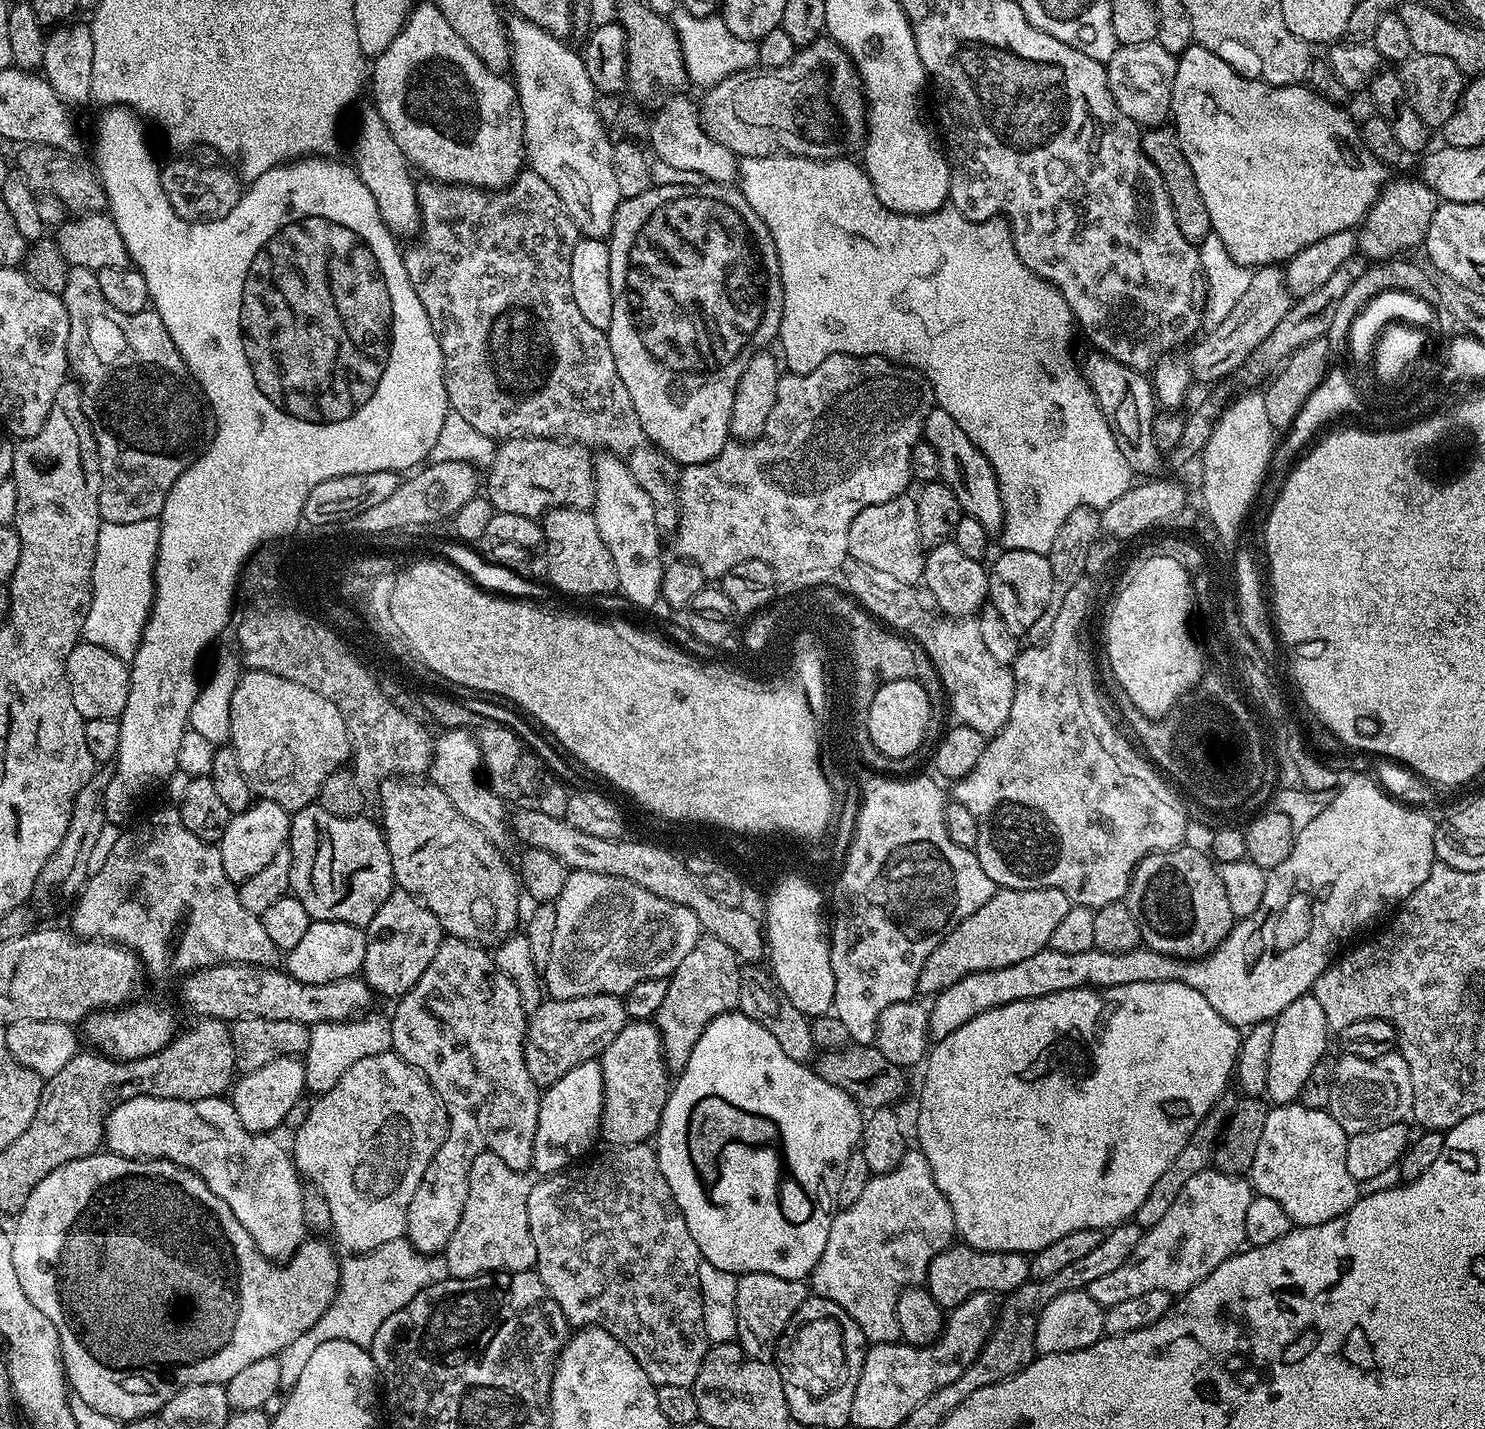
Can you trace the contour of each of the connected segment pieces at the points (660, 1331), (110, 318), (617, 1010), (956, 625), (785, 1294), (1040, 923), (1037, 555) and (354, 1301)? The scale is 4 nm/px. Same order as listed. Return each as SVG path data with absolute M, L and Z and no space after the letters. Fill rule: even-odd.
M645 1142L616 1146L608 1151L612 1152L590 1161L589 1164L577 1163L563 1172L545 1176L539 1182L533 1183L528 1203L528 1221L536 1251L534 1271L539 1276L542 1286L546 1286L548 1296L554 1298L554 1302L558 1302L559 1315L566 1317L569 1325L599 1326L606 1329L611 1336L622 1341L626 1350L630 1350L630 1354L634 1354L638 1366L642 1366L642 1370L646 1370L646 1374L652 1379L653 1384L691 1388L698 1378L702 1358L710 1347L702 1314L702 1298L700 1297L698 1266L701 1258L698 1242L694 1242L694 1238L690 1238L690 1226L686 1226L686 1218L682 1214L682 1210L678 1210L678 1202L674 1202L674 1194L670 1194L670 1182L666 1182L666 1178L662 1174L655 1147L651 1143Z
M69 267L62 299L70 322L68 367L84 394L84 413L96 439L94 452L100 455L98 510L101 521L125 524L155 520L164 509L166 494L170 494L174 482L178 482L180 475L200 455L200 436L208 442L216 433L212 410L182 354L178 354L170 330L166 330L155 310L138 314L122 314L122 310L114 310L114 306L102 298L102 290L98 290L96 273L88 268Z
M594 994L569 1000L545 999L528 1018L526 1055L530 1078L534 1078L541 1089L549 1088L554 1082L570 1074L574 1066L603 1056L610 1042L614 1042L614 1038L622 1034L624 1025L629 1020L624 1001L619 996Z
M940 618L933 623L934 646L930 650L932 664L937 668L942 686L947 696L947 707L951 715L959 723L978 730L986 738L991 738L1006 726L1010 718L1010 706L1014 706L1014 678L1009 665L997 662L986 647L986 641L982 639L982 630L978 630L976 618Z
M765 1272L743 1273L736 1281L736 1340L745 1354L771 1361L790 1318L809 1295L810 1288L804 1280L778 1278L778 1274Z
M1000 888L986 902L986 906L978 906L970 918L963 920L959 926L950 933L926 958L926 966L922 966L922 974L918 974L918 989L921 993L929 992L935 994L954 986L963 976L969 976L971 972L981 972L982 970L995 970L1002 966L1014 966L1018 962L1026 962L1026 958L1034 958L1043 948L1048 947L1050 934L1062 922L1066 910L1073 907L1072 901L1062 894L1062 890L1057 888L1039 888L1038 890L1018 890L1017 888Z
M1034 550L1001 551L1001 556L993 562L988 572L988 595L990 603L1006 621L1006 627L1018 637L1027 637L1030 626L1046 610L1050 594L1054 590L1054 574L1050 574L1050 562L1047 555Z
M406 1238L386 1242L386 1246L378 1246L372 1252L348 1254L340 1260L340 1286L336 1297L322 1318L306 1330L290 1346L286 1346L278 1354L282 1366L281 1389L291 1390L298 1382L298 1374L302 1374L302 1366L310 1359L310 1354L322 1346L322 1342L341 1340L354 1342L359 1348L371 1349L374 1334L378 1334L378 1326L390 1318L406 1302L414 1298L426 1286L449 1279L448 1263L443 1255L420 1252Z

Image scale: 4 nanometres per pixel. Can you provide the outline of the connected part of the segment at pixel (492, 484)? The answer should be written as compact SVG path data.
M513 438L503 441L497 447L496 456L486 472L486 488L487 484L486 495L496 512L540 518L552 508L591 509L592 503L596 500L594 456L589 449L571 442L539 438Z

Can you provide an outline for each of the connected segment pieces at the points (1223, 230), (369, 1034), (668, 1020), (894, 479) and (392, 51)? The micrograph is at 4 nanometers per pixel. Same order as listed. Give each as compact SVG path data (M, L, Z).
M1193 43L1192 47L1181 52L1176 62L1174 86L1172 87L1171 119L1174 121L1176 137L1182 146L1182 154L1186 154L1186 162L1190 162L1190 170L1194 170L1194 178L1198 182L1198 191L1202 193L1202 202L1206 202L1206 210L1210 214L1212 231L1222 238L1222 246L1226 246L1226 254L1234 258L1241 266L1249 270L1265 266L1280 266L1297 256L1306 246L1314 246L1322 238L1330 234L1338 234L1338 230L1352 230L1368 215L1381 188L1386 183L1386 165L1374 158L1360 137L1357 121L1351 120L1344 113L1343 107L1331 104L1323 95L1321 97L1311 87L1304 84L1287 84L1277 88L1275 84L1264 84L1261 80L1248 80L1240 76L1222 58L1218 58L1201 44Z
M366 1014L361 1018L342 1022L322 1022L309 1027L308 1051L302 1056L304 1086L309 1093L329 1092L338 1082L338 1078L342 1078L342 1074L346 1074L346 1070L354 1066L354 1062L362 1062L362 1058L370 1058L374 1054L392 1051L391 1019L387 1015L372 1015Z
M701 935L700 941L682 958L682 962L667 977L668 989L662 1006L658 1006L654 1023L660 1029L664 1043L664 1059L673 1073L679 1072L690 1062L690 1054L702 1038L702 1030L722 1014L733 1011L738 1005L738 986L742 961L722 942L722 938Z
M834 354L805 376L791 374L781 375L778 382L778 394L774 402L774 410L768 419L764 436L751 442L729 442L724 449L710 462L705 464L689 464L680 474L680 499L678 501L678 529L676 534L676 548L681 557L692 560L700 567L706 578L723 578L738 562L766 562L776 571L777 581L781 585L793 584L796 590L816 590L827 585L832 575L839 573L849 559L848 539L850 538L850 522L858 518L866 506L878 506L878 502L890 502L890 498L905 495L909 491L908 484L913 483L910 454L912 447L921 443L925 409L920 409L920 387L925 387L926 381L921 372L907 366L884 360L881 356L847 356Z
M434 2L417 3L390 46L375 57L370 68L370 92L371 88L371 99L382 114L382 122L390 126L394 142L402 146L409 165L420 167L427 177L495 190L507 188L525 167L524 115L515 83L507 75L486 68L482 58L458 38Z

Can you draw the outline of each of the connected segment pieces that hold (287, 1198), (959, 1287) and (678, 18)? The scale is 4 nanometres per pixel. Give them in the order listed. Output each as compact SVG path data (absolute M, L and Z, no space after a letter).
M135 1096L126 1102L115 1105L107 1113L103 1123L104 1133L102 1140L106 1145L107 1151L118 1156L140 1157L149 1160L169 1160L178 1166L190 1169L194 1174L198 1174L198 1178L202 1178L202 1182L206 1182L210 1186L210 1190L214 1190L214 1194L218 1194L218 1198L222 1198L222 1202L226 1202L226 1206L230 1206L234 1218L238 1218L238 1222L242 1222L242 1230L246 1230L246 1234L250 1234L250 1238L254 1238L254 1246L258 1246L260 1253L267 1256L270 1260L278 1262L283 1258L293 1256L296 1249L304 1242L306 1238L306 1225L302 1218L304 1184L302 1183L300 1173L296 1170L296 1165L290 1155L289 1149L285 1145L283 1148L275 1140L277 1138L275 1135L246 1130L234 1110L231 1099L215 1096L214 1098L202 1098L201 1100L171 1100L170 1098L154 1098L153 1096Z
M960 1242L938 1253L928 1267L926 1287L941 1308L951 1310L979 1292L1007 1294L1030 1279L1030 1260L1023 1252L979 1252Z
M677 10L671 13L670 23L676 31L676 37L680 39L684 68L691 83L711 86L730 78L736 72L749 71L758 61L756 44L751 40L740 40L734 34L730 34L726 22L719 15L694 18L694 14Z

